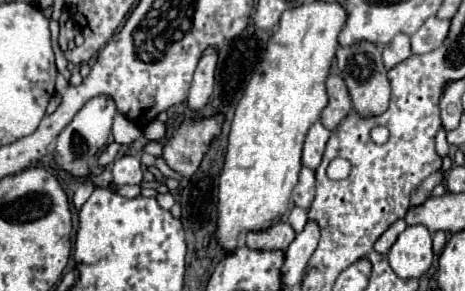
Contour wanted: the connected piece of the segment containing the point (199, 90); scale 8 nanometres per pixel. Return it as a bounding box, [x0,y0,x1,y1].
[188,46,218,110]

